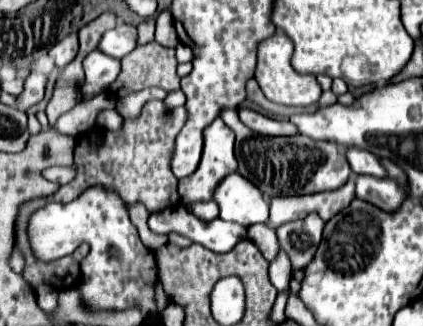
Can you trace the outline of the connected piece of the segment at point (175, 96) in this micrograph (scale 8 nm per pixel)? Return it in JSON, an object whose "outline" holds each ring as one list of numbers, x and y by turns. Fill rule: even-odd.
{"outline":[[173,91,173,93,169,93,167,97,165,97,165,111,167,111,167,115,175,109,175,107,181,107,181,105,185,105,185,95,183,95,183,91]]}

